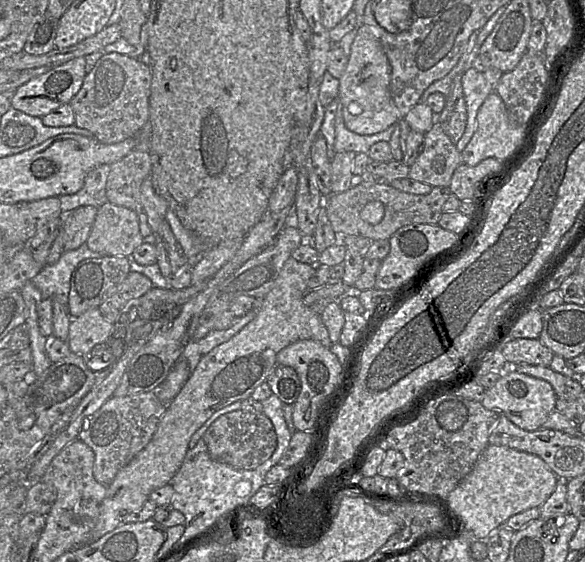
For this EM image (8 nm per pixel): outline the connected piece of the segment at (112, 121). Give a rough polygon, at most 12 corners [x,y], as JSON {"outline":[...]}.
{"outline":[[103,54],[69,102],[103,144],[149,123],[149,64]]}

